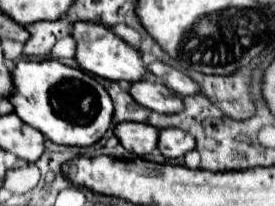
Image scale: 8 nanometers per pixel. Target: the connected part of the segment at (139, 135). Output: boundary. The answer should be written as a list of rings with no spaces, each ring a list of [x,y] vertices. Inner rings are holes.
[[[141,122],[117,124],[115,136],[121,140],[125,150],[129,150],[137,156],[151,154],[157,148],[157,142],[159,142],[159,130],[153,128],[151,124],[141,124]]]

